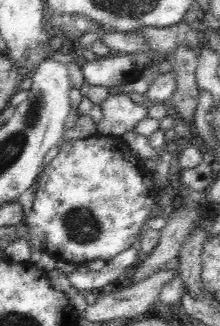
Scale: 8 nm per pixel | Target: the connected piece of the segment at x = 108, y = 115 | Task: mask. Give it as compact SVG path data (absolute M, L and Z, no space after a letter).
M111 94L100 106L103 111L103 118L97 124L100 135L122 137L133 131L137 122L148 118L148 108L136 104L127 94Z

